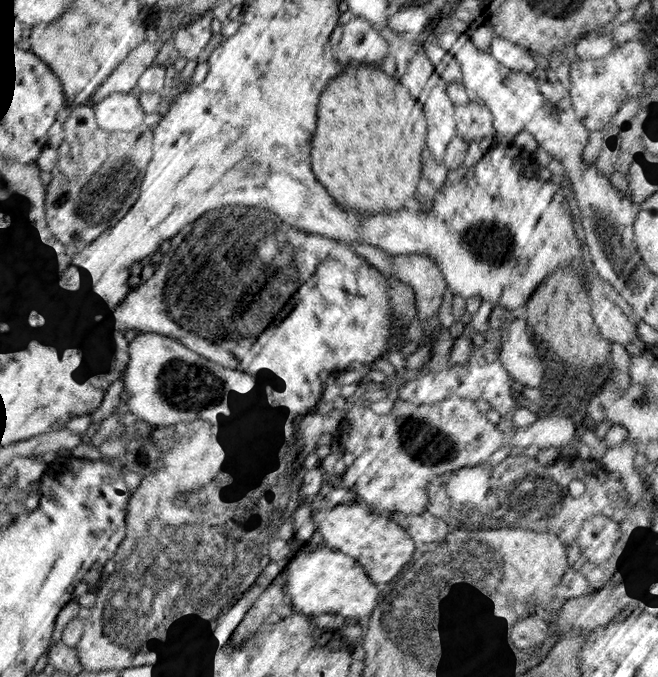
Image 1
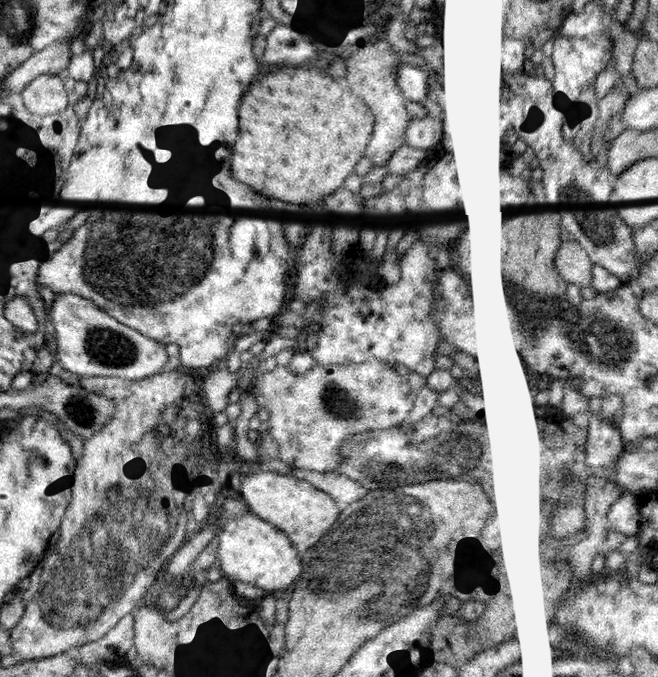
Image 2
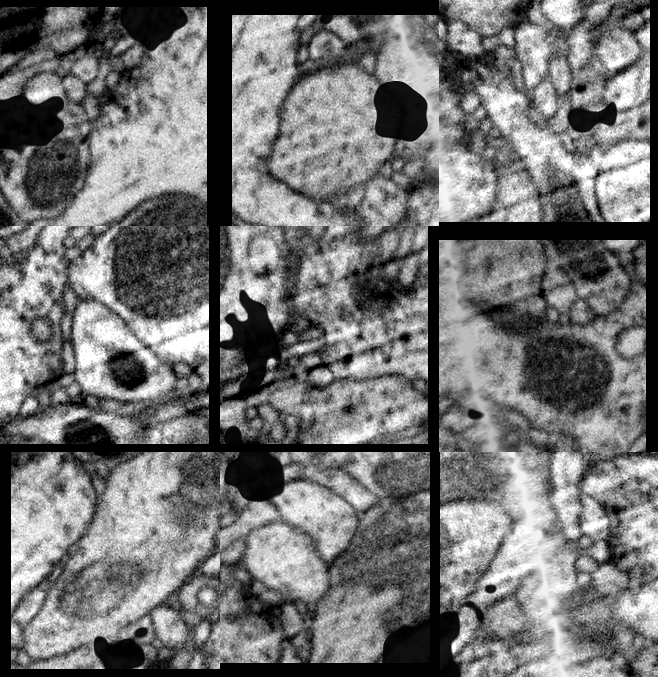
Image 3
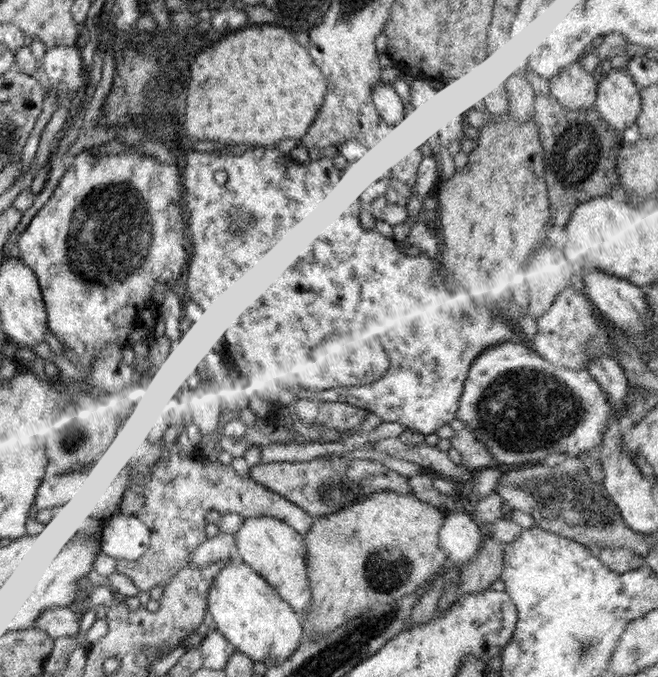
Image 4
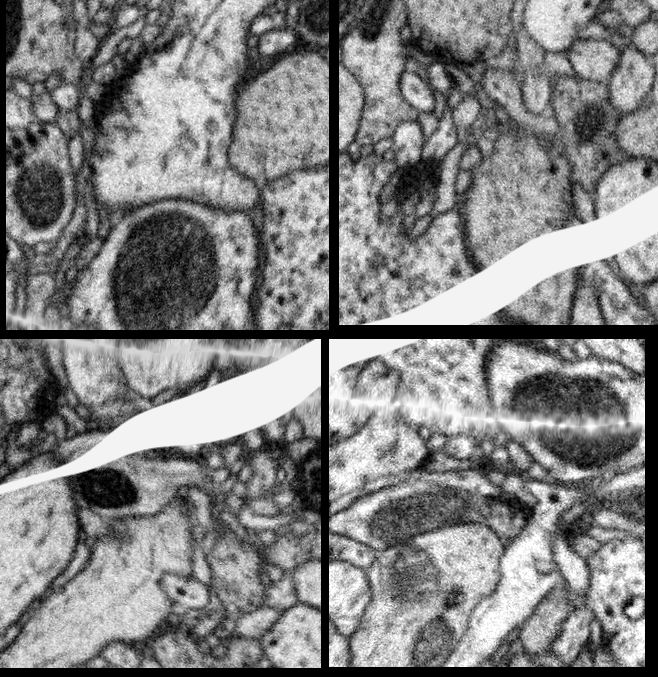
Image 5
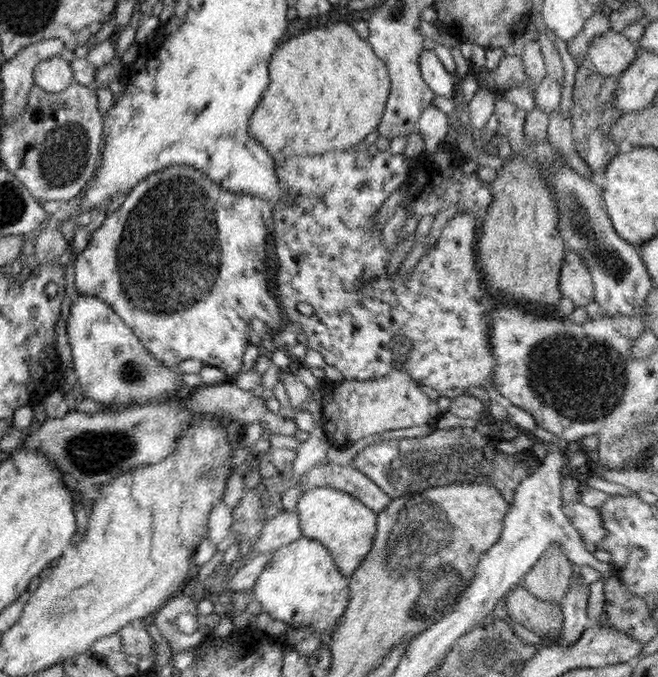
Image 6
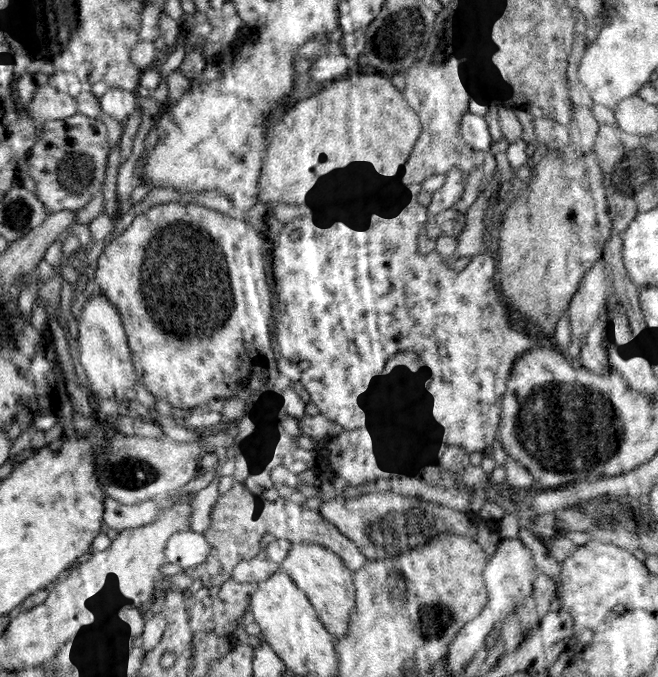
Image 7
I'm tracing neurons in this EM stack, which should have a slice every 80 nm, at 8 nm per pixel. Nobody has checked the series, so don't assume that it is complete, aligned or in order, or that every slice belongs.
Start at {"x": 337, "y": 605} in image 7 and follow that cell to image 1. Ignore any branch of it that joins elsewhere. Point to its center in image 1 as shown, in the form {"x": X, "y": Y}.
{"x": 385, "y": 549}

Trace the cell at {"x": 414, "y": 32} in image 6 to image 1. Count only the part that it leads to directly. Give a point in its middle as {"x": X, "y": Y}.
{"x": 413, "y": 69}

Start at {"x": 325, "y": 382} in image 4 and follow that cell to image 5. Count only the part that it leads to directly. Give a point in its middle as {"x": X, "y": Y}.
{"x": 382, "y": 448}

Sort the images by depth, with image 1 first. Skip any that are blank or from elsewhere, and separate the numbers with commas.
1, 2, 3, 6, 5, 7, 4

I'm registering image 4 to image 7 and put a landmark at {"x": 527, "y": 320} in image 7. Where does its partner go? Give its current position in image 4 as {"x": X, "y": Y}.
{"x": 485, "y": 310}

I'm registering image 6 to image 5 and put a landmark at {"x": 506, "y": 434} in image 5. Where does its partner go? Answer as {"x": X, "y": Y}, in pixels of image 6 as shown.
{"x": 503, "y": 397}

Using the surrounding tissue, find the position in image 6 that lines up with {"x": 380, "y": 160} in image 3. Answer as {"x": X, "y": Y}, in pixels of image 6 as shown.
{"x": 363, "y": 138}

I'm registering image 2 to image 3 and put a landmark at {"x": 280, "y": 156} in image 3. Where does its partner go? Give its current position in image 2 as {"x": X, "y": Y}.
{"x": 237, "y": 152}

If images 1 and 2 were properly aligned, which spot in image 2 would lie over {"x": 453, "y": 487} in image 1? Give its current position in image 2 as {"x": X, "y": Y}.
{"x": 375, "y": 448}

